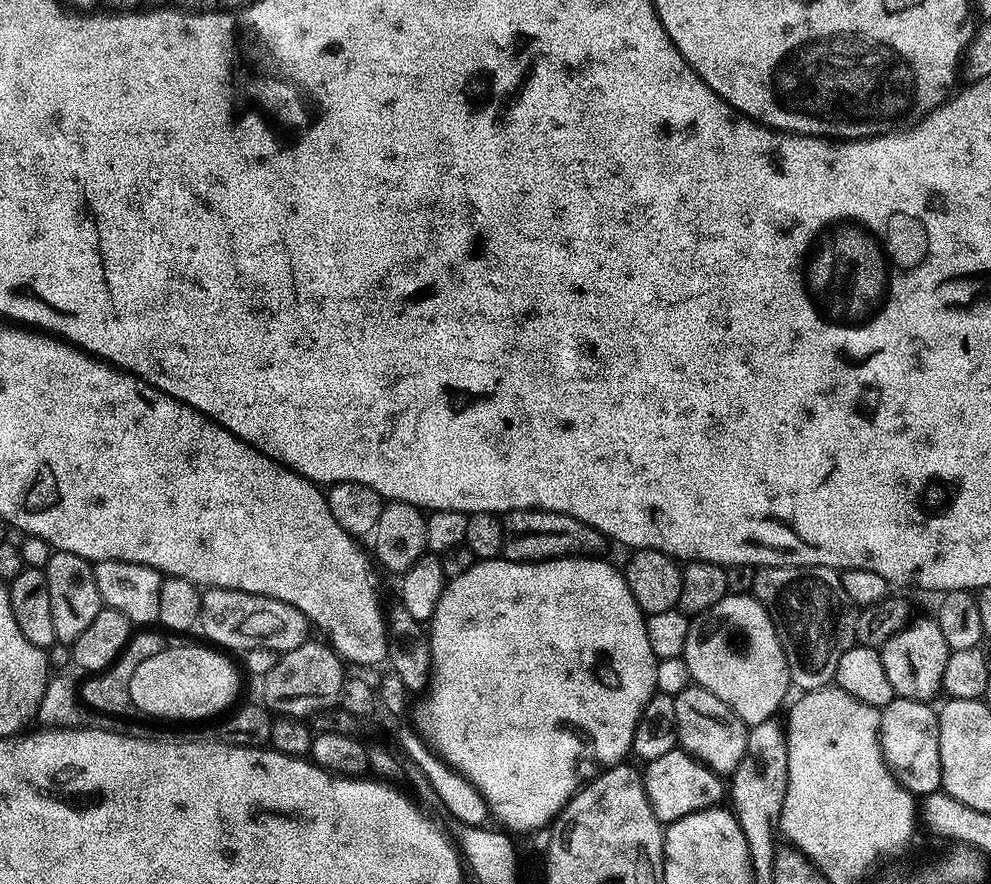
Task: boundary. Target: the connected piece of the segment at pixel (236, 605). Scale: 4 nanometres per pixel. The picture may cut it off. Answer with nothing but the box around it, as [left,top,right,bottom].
[199,588,310,654]

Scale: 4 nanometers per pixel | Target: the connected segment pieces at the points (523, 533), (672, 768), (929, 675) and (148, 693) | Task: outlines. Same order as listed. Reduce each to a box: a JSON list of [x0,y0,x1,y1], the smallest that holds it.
[[502,508,610,564],[642,746,726,826],[879,618,948,702],[130,644,240,722]]

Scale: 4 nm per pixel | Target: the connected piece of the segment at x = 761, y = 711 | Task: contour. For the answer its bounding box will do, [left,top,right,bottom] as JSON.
[683,594,792,726]

